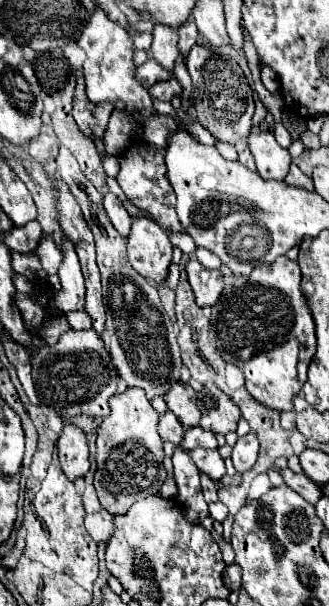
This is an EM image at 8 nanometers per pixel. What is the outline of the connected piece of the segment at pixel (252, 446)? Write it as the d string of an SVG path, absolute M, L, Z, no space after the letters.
M250 431L244 437L238 437L236 445L232 447L232 463L238 473L244 473L250 467L254 467L256 459L258 459L258 437L254 431Z

